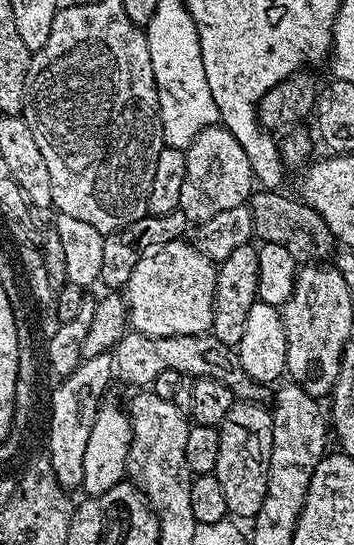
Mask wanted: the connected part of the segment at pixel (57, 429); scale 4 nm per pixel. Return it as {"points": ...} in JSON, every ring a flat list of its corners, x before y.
{"points":[[100,355,82,362,69,376,62,378,52,388,53,396,49,406,49,425,47,440,49,452,47,458,59,485,66,489,80,488,83,481,83,452,87,449,87,440,91,438,91,425,95,425,97,408,102,406,101,394,111,379,111,359,109,355]]}

